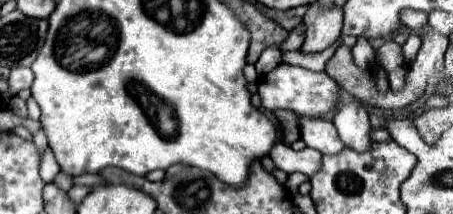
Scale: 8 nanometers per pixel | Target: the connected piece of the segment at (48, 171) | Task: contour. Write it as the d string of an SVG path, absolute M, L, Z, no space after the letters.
M46 147L44 153L42 153L42 165L40 165L40 175L42 179L48 183L48 181L54 181L56 173L60 171L60 167L56 165L56 159L54 159L54 153Z

